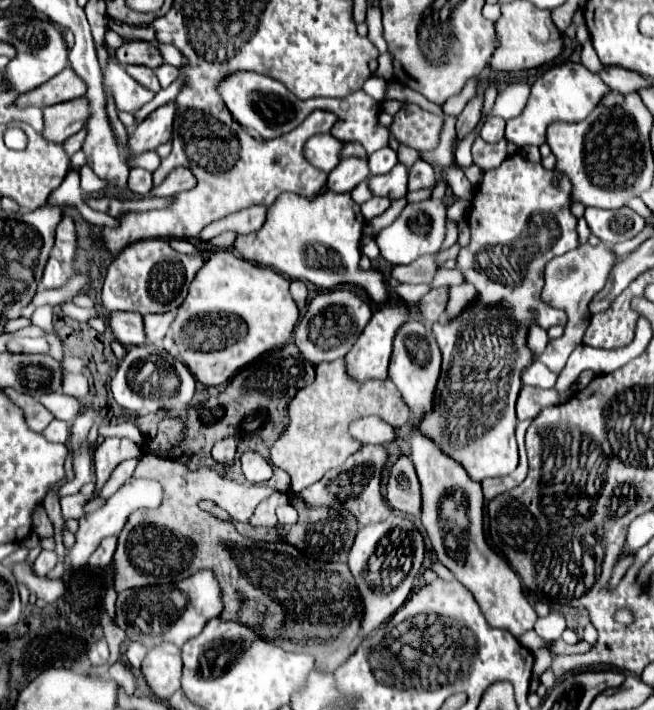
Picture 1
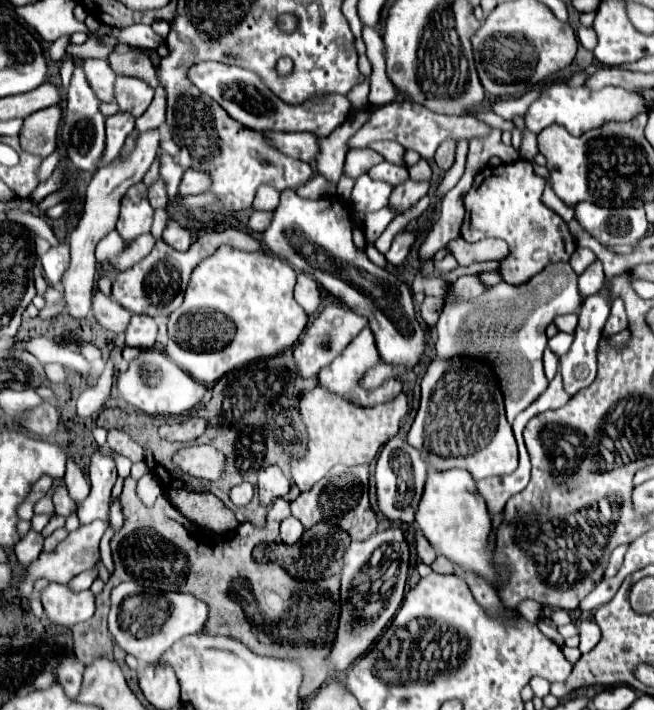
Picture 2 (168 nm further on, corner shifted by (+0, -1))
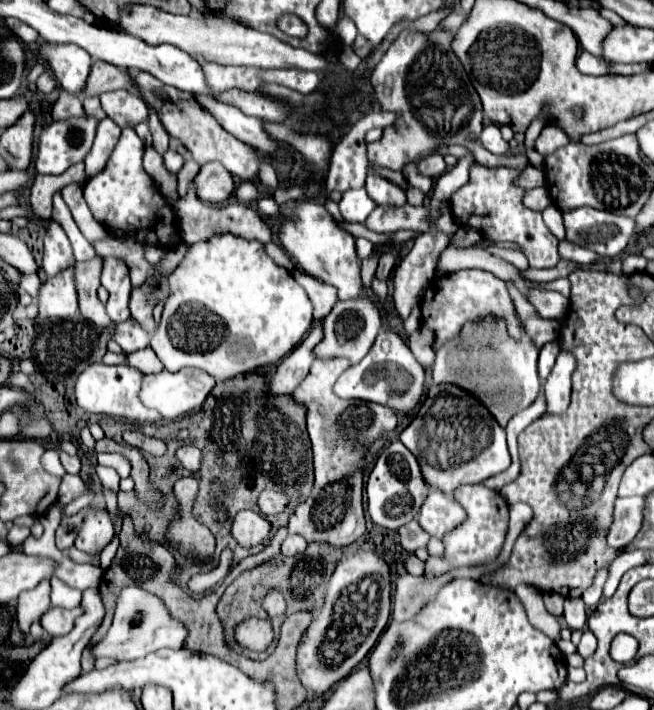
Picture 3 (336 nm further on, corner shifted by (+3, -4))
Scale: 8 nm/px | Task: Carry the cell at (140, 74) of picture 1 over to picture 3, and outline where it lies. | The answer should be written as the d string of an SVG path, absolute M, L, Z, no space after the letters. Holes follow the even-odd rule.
M108 91L100 95L102 109L120 127L134 127L148 117L146 101L132 91Z

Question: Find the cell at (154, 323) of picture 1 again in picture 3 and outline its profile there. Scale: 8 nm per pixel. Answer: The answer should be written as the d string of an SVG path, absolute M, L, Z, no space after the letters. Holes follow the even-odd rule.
M128 319L128 321L116 325L114 341L126 353L132 353L132 351L138 351L138 349L146 349L150 345L150 333L146 329L142 329L142 325L138 325L136 321Z

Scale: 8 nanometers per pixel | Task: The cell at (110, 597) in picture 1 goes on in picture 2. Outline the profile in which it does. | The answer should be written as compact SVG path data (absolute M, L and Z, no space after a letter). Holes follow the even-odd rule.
M109 526L106 532L104 533L99 549L100 549L100 559L103 562L104 566L109 570L110 575L114 570L114 563L112 559L112 552L110 548L110 540L115 535L115 530L112 526Z

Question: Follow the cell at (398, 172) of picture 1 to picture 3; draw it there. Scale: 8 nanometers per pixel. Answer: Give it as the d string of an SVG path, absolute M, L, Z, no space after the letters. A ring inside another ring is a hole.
M350 189L342 195L342 201L338 203L342 217L348 223L364 223L368 219L368 215L372 213L372 209L376 207L376 203L368 197L368 191L362 189Z

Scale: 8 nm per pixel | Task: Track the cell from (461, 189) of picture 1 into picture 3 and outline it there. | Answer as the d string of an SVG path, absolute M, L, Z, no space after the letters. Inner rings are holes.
M428 155L418 163L418 169L420 169L420 173L424 173L428 177L438 177L446 171L446 163L440 155Z

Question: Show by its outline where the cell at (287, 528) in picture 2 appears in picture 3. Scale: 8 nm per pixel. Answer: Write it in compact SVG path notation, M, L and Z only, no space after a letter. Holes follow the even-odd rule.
M288 535L282 541L282 555L294 555L294 553L302 553L306 549L306 539L302 539L300 535Z

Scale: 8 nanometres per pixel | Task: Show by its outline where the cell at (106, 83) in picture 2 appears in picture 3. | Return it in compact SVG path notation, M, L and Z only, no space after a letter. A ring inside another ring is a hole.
M50 43L40 47L40 53L62 89L80 97L84 85L88 83L88 73L92 69L92 59L88 57L88 53L76 45Z

